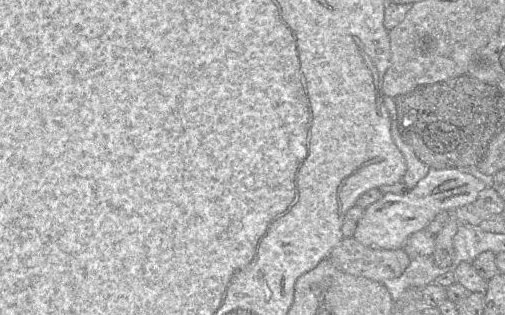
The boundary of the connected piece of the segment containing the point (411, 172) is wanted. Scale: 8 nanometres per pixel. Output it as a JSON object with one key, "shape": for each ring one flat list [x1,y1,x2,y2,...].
{"shape":[[384,96,383,102,390,117,391,138,403,154,406,162,406,172,402,178,402,182,411,190,428,174,430,168,418,159,410,146,402,140,397,126,397,110,394,98]]}

